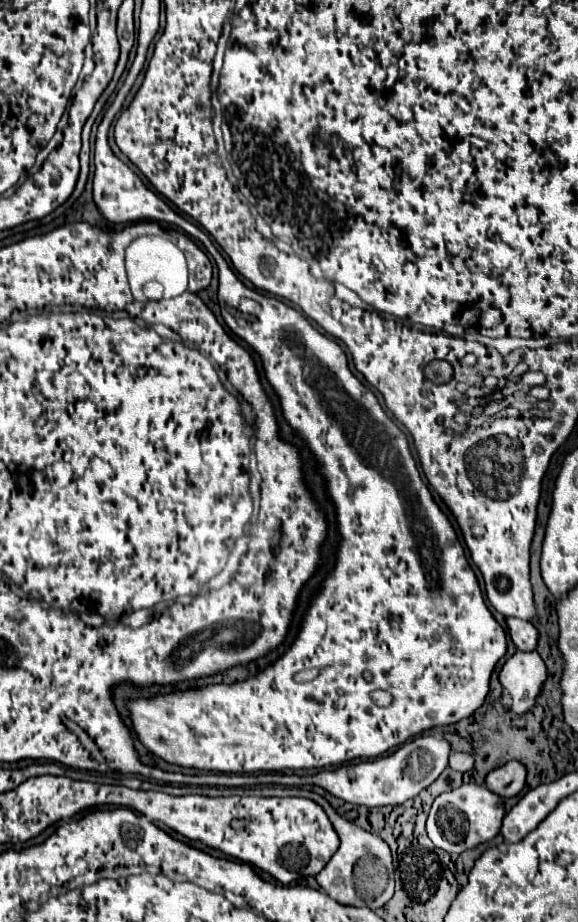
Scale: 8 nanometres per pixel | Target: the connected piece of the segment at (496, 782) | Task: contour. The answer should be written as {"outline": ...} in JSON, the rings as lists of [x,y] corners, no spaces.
{"outline":[[[509,761],[509,763],[493,769],[487,775],[485,785],[493,793],[497,793],[497,795],[501,795],[501,797],[507,799],[507,797],[517,795],[523,789],[525,775],[527,775],[527,771],[525,771],[525,767],[519,761]]]}

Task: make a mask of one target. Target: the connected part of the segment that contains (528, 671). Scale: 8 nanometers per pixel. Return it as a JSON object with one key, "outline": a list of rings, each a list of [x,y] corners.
{"outline":[[[517,651],[509,657],[499,673],[499,681],[505,691],[511,693],[511,711],[525,715],[537,705],[537,697],[549,677],[549,669],[537,651]]]}

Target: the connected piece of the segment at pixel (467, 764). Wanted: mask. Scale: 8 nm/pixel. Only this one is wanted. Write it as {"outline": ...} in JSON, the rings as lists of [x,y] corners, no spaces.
{"outline":[[[453,753],[451,757],[449,757],[449,767],[451,769],[455,769],[455,771],[461,771],[461,773],[465,773],[465,771],[469,771],[471,767],[473,767],[473,755],[471,753]]]}

